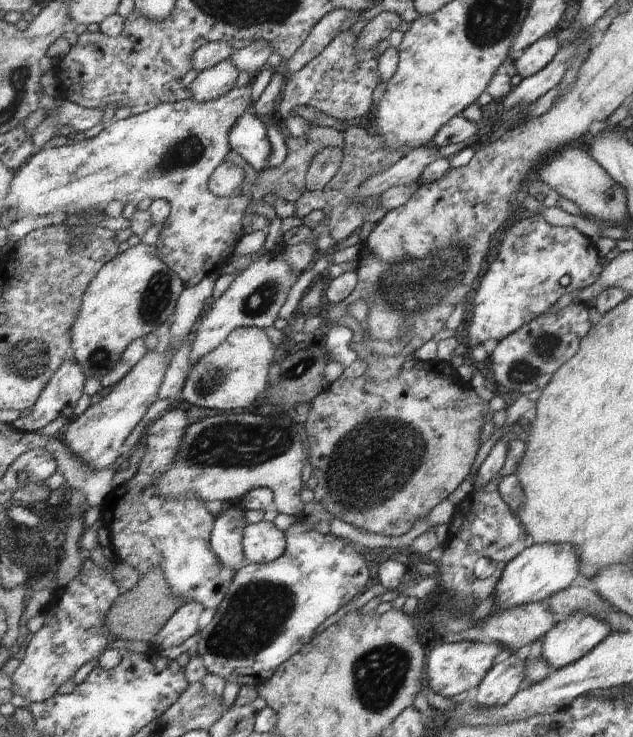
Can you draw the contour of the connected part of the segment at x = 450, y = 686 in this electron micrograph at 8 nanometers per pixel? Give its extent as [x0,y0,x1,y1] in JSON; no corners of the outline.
[426,641,505,698]

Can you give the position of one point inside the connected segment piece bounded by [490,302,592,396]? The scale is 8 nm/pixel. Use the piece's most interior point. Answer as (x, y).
(525, 361)

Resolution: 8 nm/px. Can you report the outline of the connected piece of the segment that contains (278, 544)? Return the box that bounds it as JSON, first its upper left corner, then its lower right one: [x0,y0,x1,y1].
[244,521,286,564]

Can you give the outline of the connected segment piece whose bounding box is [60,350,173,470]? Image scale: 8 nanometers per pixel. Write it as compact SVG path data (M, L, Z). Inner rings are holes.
M149 351L108 395L69 421L61 431L62 439L78 457L94 469L107 469L117 464L121 460L121 446L145 418L147 410L155 404L155 400L159 399L159 386L163 384L171 360L171 351Z

